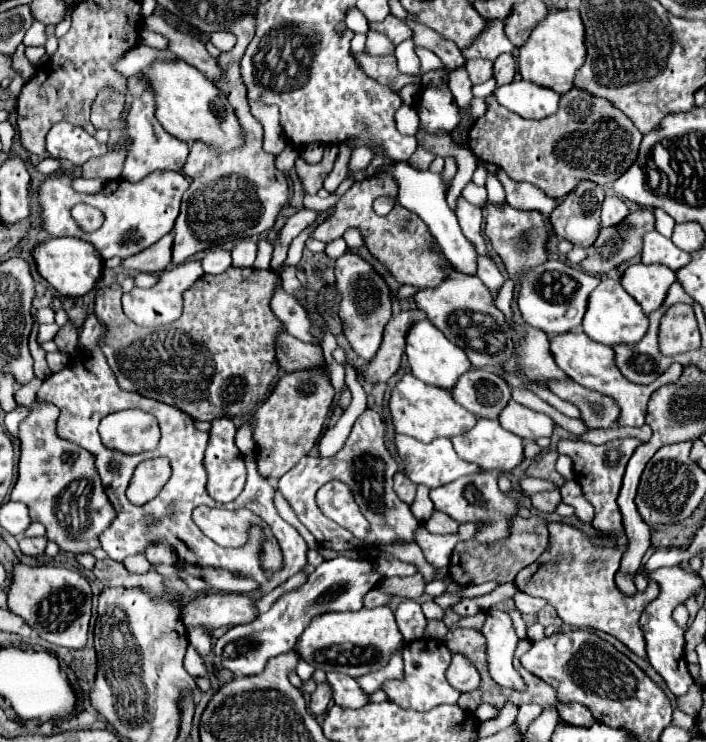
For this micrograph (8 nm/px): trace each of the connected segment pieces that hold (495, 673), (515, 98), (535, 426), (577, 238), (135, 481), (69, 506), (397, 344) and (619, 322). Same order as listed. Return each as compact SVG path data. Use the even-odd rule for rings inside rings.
M487 611L487 621L481 629L487 639L487 661L493 681L507 681L507 687L523 689L523 679L513 669L513 651L517 647L517 633L505 611Z
M513 81L493 91L499 105L521 115L523 119L543 119L557 111L559 95L547 87L539 87L529 81Z
M509 401L505 405L505 409L499 415L499 423L503 429L507 429L527 441L533 441L537 437L551 437L551 431L555 425L551 417L531 411L527 407L519 405L517 401Z
M579 181L577 187L549 215L551 229L557 237L571 241L577 247L591 247L601 227L601 203L605 191L591 181Z
M165 457L139 463L127 487L127 499L131 503L147 503L155 499L157 493L161 493L161 487L167 483L169 475L171 467Z
M35 377L15 393L17 405L27 407L29 415L19 425L21 459L11 501L25 503L31 521L39 521L47 529L47 539L55 541L61 551L89 551L99 547L97 535L113 521L113 507L109 507L109 499L105 499L93 457L85 449L57 437L55 423L59 409L37 397L39 387L41 379Z
M415 309L415 311L401 311L399 315L393 315L391 321L385 327L385 335L383 335L383 343L377 351L377 355L363 367L359 367L357 371L361 371L363 381L365 383L381 383L387 381L401 363L401 355L405 351L405 335L407 329L413 321L423 319L425 313Z
M603 279L589 295L587 313L583 317L583 331L597 343L603 345L619 345L619 343L635 343L639 341L649 327L647 315L641 311L639 303L621 287L615 279Z

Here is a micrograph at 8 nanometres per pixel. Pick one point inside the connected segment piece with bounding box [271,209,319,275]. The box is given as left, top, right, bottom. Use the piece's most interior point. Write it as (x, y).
(296, 224)

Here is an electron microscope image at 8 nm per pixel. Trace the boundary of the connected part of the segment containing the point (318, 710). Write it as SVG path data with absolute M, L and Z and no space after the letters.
M325 683L317 685L315 693L311 695L311 701L309 701L309 709L315 717L321 717L327 713L327 707L331 703L331 695L329 695L329 687L325 687Z

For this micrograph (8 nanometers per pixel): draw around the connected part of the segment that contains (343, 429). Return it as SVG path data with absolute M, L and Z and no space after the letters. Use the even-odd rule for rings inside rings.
M347 363L345 369L347 369L345 383L347 383L347 387L349 387L351 393L353 393L353 401L351 401L351 405L345 409L345 413L341 415L341 419L339 419L331 429L327 429L325 435L321 437L321 441L319 441L319 457L331 457L331 455L335 455L335 453L343 447L345 439L349 437L351 427L353 427L353 423L357 421L357 415L361 415L361 411L367 409L365 391L363 391L363 387L361 387L361 383L359 383L359 379L357 379L357 371L355 371L353 365L349 365L349 363Z

